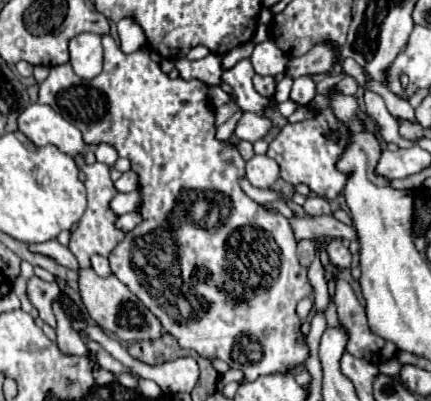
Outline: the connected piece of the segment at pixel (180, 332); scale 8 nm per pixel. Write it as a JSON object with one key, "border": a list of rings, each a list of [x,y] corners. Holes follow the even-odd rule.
{"border":[[[109,34],[101,36],[101,42],[103,42],[103,50],[105,50],[103,72],[99,76],[95,76],[93,80],[83,80],[73,72],[71,64],[53,66],[47,80],[39,86],[39,104],[51,106],[59,116],[63,116],[73,126],[77,126],[83,132],[83,140],[87,146],[99,144],[99,142],[113,144],[117,148],[119,156],[129,158],[131,168],[139,174],[139,190],[143,196],[143,204],[141,204],[143,222],[139,226],[135,226],[131,232],[127,232],[125,240],[121,244],[117,244],[115,250],[109,254],[113,274],[161,320],[163,330],[169,332],[173,338],[177,338],[181,348],[195,350],[199,356],[203,356],[207,360],[213,360],[213,358],[225,360],[231,368],[237,368],[243,372],[245,382],[253,382],[261,374],[285,374],[291,368],[305,366],[305,362],[309,358],[309,346],[305,342],[305,336],[301,334],[301,318],[297,316],[295,308],[297,308],[299,300],[303,300],[311,294],[307,270],[299,264],[299,260],[295,256],[297,242],[293,238],[287,218],[281,214],[267,212],[263,206],[253,202],[239,188],[239,176],[245,174],[245,160],[239,156],[233,140],[229,140],[227,144],[221,144],[215,138],[215,114],[213,114],[213,106],[207,98],[209,86],[199,80],[183,80],[183,78],[171,80],[167,74],[163,74],[163,70],[151,58],[151,52],[147,48],[141,48],[135,54],[123,54],[121,48],[115,44],[115,40]],[[269,272],[279,272],[279,278],[269,278]]]}

